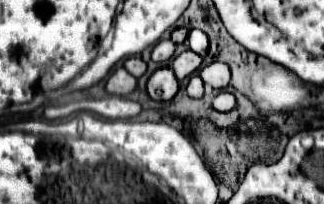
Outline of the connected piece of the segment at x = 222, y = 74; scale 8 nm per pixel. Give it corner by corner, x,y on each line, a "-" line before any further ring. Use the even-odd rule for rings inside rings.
211,62
211,64
207,64
207,66
199,72
199,76
203,78
203,82
205,82
207,86
211,86
211,88
215,88
215,90
223,90
223,88
229,86
229,76
231,76
231,72
229,72
229,66
227,66
227,64
223,64
223,62

